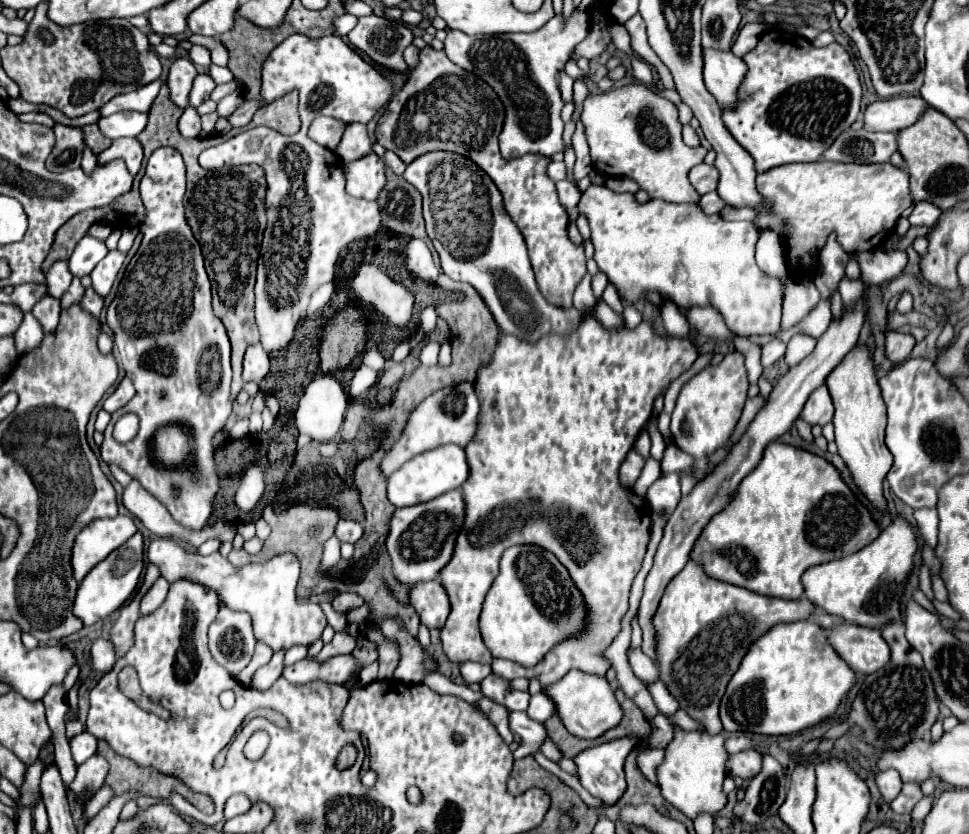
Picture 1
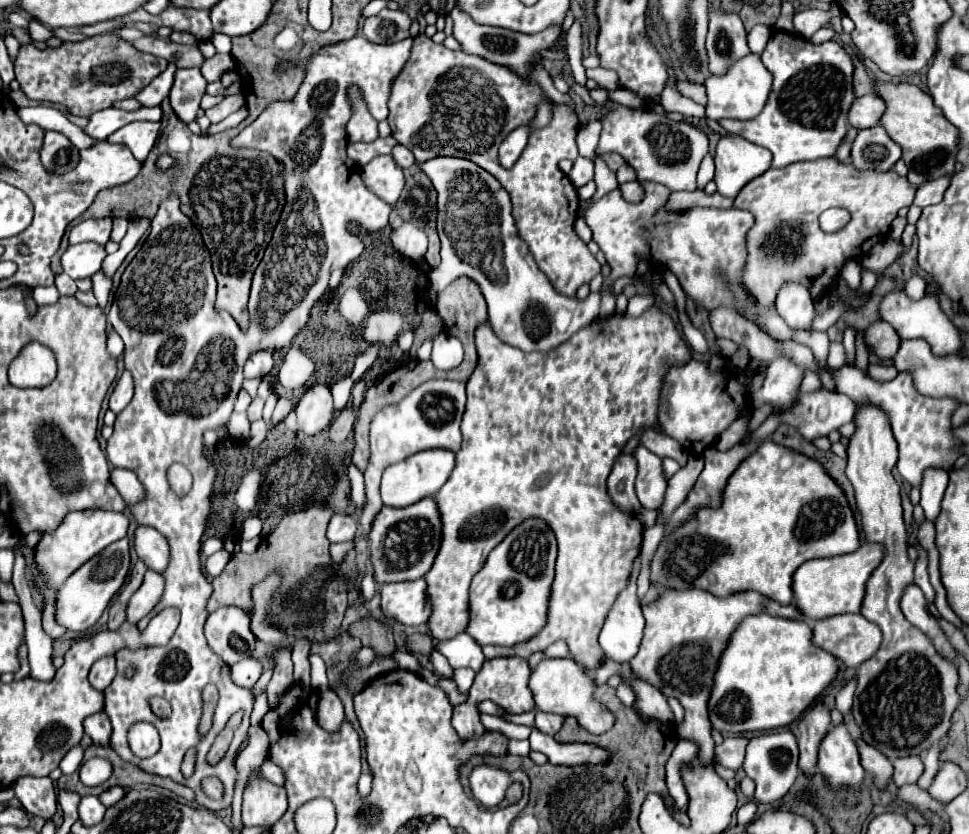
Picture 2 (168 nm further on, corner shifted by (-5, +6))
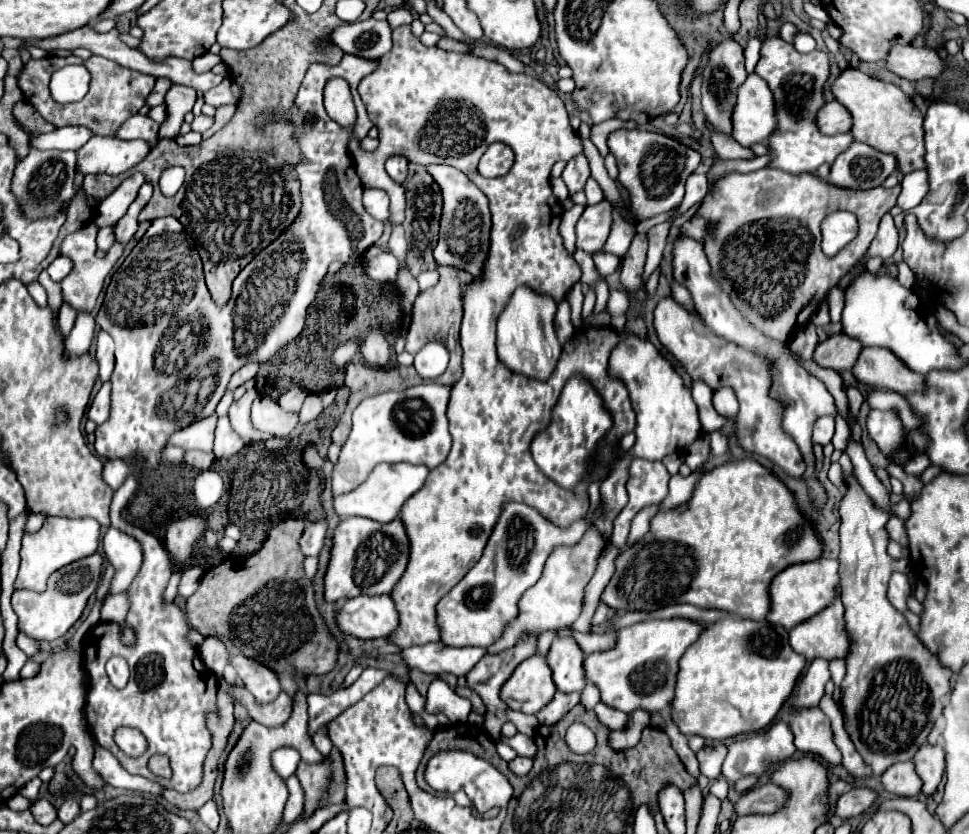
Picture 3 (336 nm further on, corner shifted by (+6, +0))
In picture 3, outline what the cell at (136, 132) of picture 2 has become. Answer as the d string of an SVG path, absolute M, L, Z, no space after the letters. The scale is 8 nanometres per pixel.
M134 114L114 132L114 136L120 140L146 140L146 144L154 144L154 140L158 138L158 128L160 124L156 124L148 116Z

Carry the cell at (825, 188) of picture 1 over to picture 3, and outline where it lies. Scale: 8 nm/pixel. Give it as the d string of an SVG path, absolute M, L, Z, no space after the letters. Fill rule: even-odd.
M762 168L750 174L724 176L714 186L714 192L704 198L704 204L698 210L700 216L714 220L710 240L704 244L714 278L722 284L724 292L730 296L730 300L734 300L734 306L754 324L754 328L758 328L770 338L786 342L794 330L798 330L812 318L818 304L828 296L828 290L836 286L850 272L850 268L866 254L870 242L876 236L880 218L896 206L900 190L900 184L896 184L894 188L876 186L870 190L840 188L810 172L790 174L774 168ZM836 210L856 214L858 236L848 246L844 246L842 252L838 252L834 258L828 258L820 248L820 224Z

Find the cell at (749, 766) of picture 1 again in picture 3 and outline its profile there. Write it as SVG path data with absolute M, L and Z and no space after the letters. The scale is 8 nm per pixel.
M710 744L704 746L698 752L698 762L700 762L700 772L710 778L710 780L718 780L720 772L722 772L722 762L726 758L726 744Z

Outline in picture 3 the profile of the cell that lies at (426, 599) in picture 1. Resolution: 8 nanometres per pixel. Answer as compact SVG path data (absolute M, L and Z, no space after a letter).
M388 594L356 596L348 600L338 610L336 622L342 632L364 640L392 636L400 624L394 600Z

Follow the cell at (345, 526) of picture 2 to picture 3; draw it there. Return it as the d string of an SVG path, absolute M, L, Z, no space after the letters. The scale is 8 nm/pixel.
M326 520L306 524L306 530L304 530L302 540L300 540L300 548L306 556L318 556L322 552L324 540L326 540L326 530L328 530Z

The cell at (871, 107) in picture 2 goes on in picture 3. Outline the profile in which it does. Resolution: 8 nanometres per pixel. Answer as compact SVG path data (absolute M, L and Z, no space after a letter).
M840 102L824 104L822 112L818 112L818 128L822 134L844 134L852 130L852 116Z

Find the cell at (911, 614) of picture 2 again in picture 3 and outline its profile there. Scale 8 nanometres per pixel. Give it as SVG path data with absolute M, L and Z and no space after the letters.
M894 574L890 578L890 584L888 584L888 600L890 600L890 604L898 612L906 612L908 610L908 604L906 604L908 596L910 596L910 584L908 584L906 574Z

